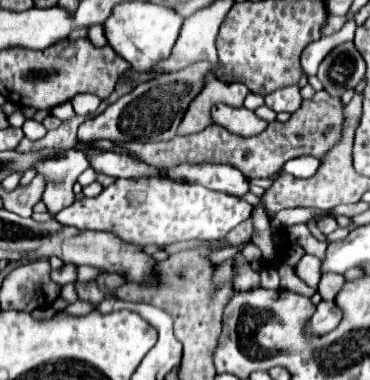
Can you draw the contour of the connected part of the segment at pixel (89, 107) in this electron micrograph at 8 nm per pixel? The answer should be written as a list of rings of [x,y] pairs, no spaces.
[[[78,94],[72,98],[72,104],[74,104],[76,114],[92,114],[98,108],[100,98],[92,94]]]

